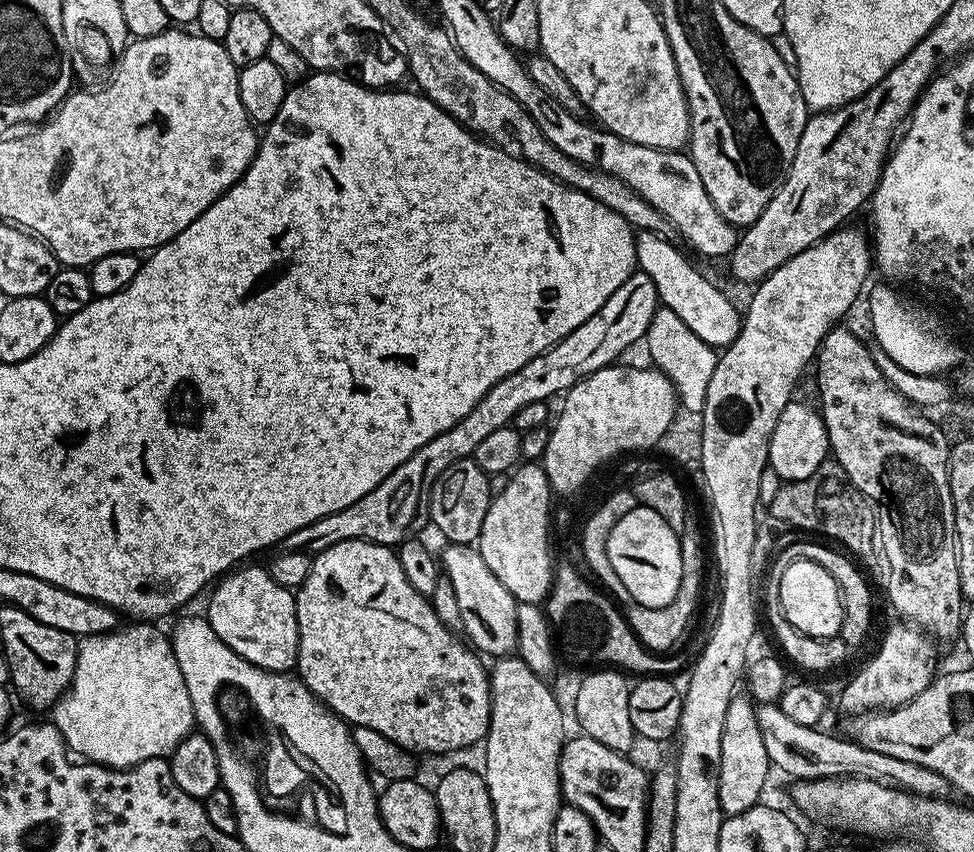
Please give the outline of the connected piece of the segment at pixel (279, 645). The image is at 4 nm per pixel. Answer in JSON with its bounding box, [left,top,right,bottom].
[206,566,300,672]

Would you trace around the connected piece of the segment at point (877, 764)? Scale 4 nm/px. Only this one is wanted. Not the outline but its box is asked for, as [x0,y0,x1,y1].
[755,703,953,798]

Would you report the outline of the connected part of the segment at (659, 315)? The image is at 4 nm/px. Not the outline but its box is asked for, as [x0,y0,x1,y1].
[646,306,718,413]

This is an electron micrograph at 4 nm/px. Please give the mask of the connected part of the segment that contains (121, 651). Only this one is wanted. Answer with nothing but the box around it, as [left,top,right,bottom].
[50,622,196,768]

